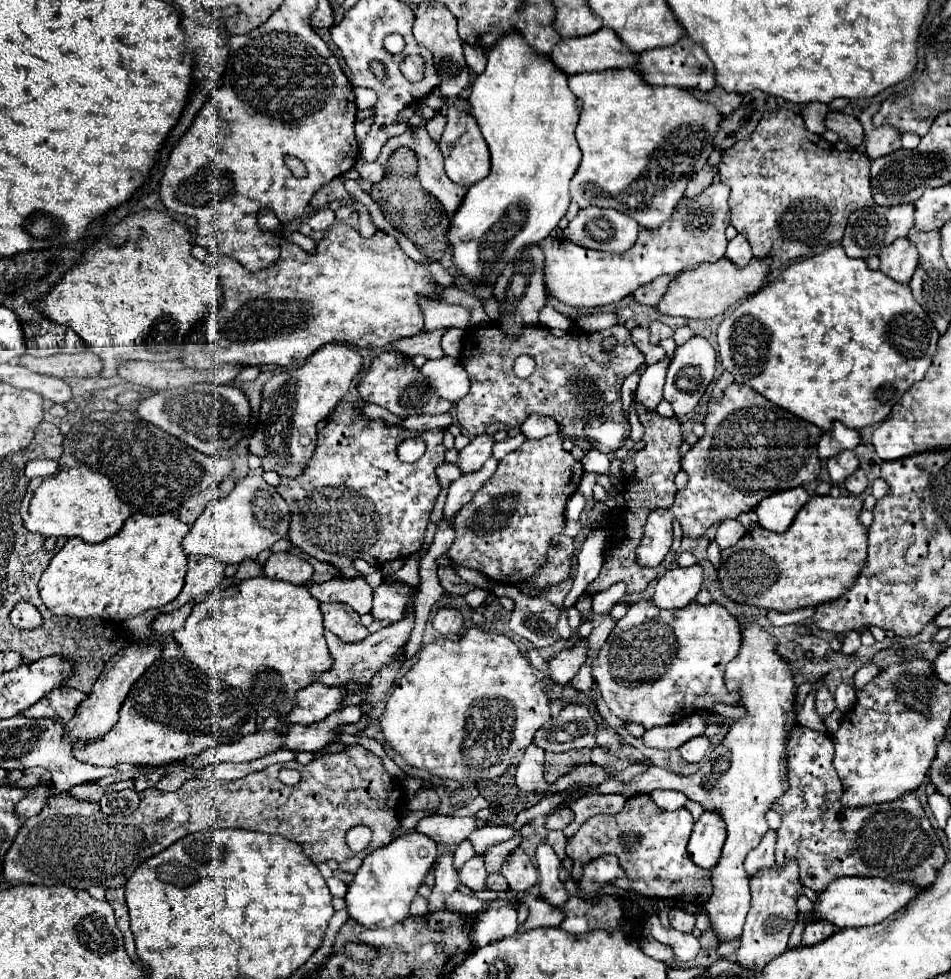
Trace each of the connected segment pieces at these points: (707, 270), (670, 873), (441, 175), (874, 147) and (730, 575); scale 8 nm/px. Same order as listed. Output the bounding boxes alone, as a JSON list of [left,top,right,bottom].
[[658,258,770,318],[566,794,712,906],[382,128,466,218],[860,110,902,160],[718,496,868,612]]

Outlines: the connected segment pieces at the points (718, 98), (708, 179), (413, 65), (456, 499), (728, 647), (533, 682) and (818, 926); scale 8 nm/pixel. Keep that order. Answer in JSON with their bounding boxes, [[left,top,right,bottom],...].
[[690,86,742,114],[684,164,718,198],[400,56,424,82],[444,458,496,524],[592,598,740,730],[380,626,550,784],[802,922,836,946]]

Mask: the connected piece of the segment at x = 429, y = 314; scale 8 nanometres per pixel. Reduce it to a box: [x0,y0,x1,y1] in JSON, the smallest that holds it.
[420,298,470,330]

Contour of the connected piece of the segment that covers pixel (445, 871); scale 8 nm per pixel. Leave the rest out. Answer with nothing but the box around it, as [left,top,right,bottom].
[428,852,460,912]

